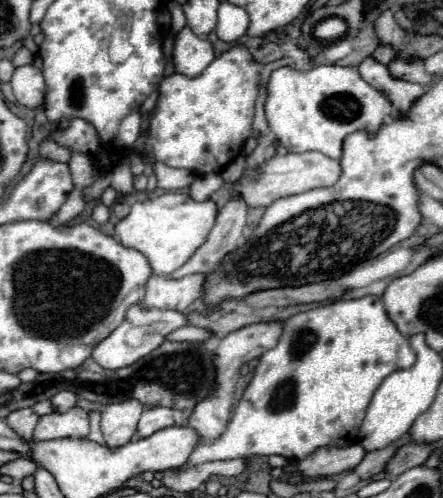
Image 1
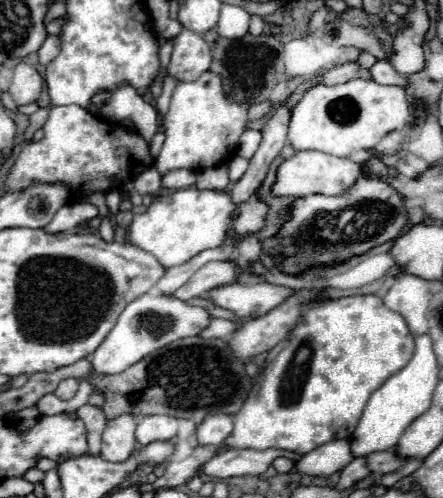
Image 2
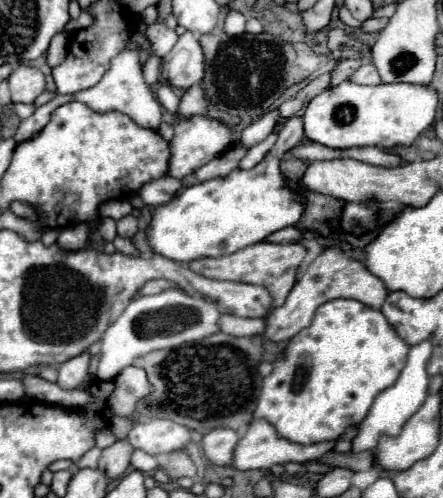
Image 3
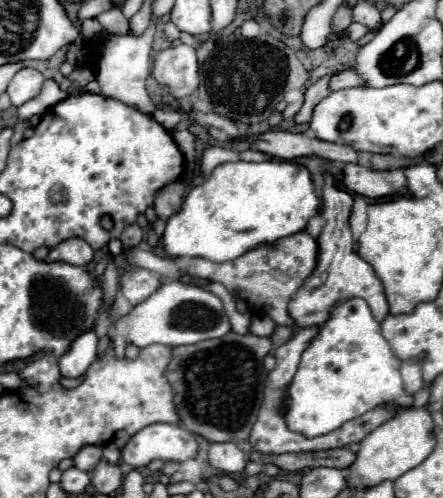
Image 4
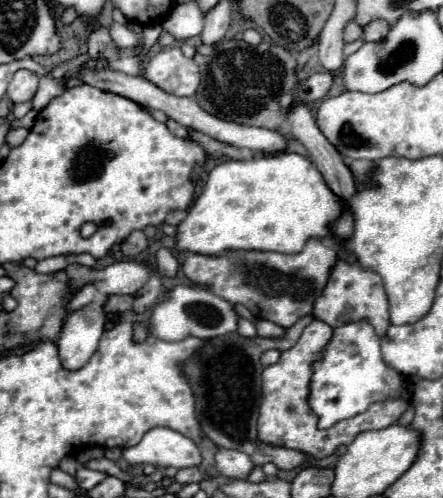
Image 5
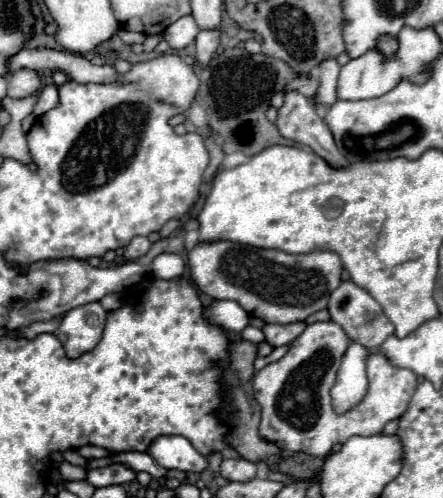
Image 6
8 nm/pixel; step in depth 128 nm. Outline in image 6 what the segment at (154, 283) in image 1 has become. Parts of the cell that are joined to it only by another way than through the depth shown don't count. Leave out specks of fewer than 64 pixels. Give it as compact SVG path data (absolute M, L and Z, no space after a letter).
M204 242L188 252L188 268L192 282L210 298L234 300L250 316L274 324L304 322L310 314L324 310L328 296L342 282L340 256L330 250L294 256L236 242Z

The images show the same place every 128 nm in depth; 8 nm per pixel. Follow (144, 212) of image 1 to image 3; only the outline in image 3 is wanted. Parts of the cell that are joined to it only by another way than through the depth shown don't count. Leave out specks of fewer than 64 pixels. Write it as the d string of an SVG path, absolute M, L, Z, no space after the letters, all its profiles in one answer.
M268 152L266 158L250 170L242 170L242 172L234 170L228 178L194 184L194 186L178 192L168 204L156 206L152 210L150 222L146 226L146 240L148 240L150 248L168 260L188 264L196 258L206 258L206 256L216 258L216 256L232 254L240 248L260 242L262 238L266 238L268 234L272 234L276 230L294 226L302 216L304 198L286 188L286 180L278 168L278 162L280 160L272 158L272 152Z

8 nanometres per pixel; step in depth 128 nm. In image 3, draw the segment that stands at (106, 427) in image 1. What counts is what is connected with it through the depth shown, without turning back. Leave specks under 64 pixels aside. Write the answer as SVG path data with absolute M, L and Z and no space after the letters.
M118 438L114 444L102 450L98 468L102 468L108 478L120 478L124 470L130 466L130 456L132 456L132 446L128 444L128 438Z

